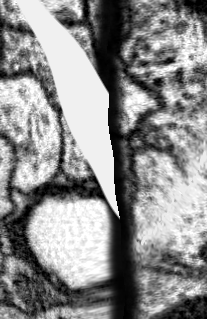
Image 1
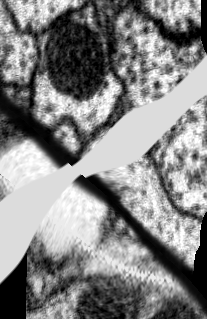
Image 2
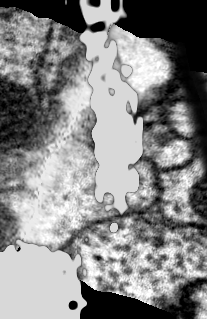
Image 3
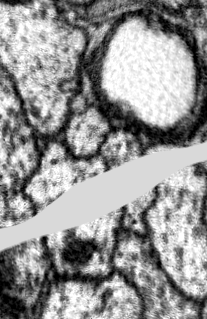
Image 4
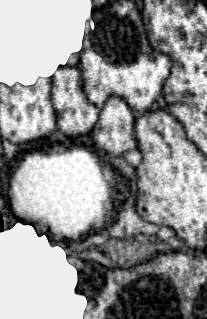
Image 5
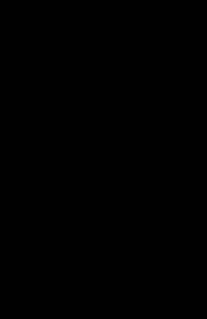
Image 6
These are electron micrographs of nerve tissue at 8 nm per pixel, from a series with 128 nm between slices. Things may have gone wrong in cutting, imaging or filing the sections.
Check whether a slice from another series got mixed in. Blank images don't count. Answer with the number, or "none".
none

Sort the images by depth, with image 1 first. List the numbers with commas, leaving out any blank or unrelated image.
1, 4, 5, 2, 3

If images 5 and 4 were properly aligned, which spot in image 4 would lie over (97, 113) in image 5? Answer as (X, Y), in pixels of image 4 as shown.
(105, 149)

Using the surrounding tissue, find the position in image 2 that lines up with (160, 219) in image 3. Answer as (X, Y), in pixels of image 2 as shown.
(118, 106)

